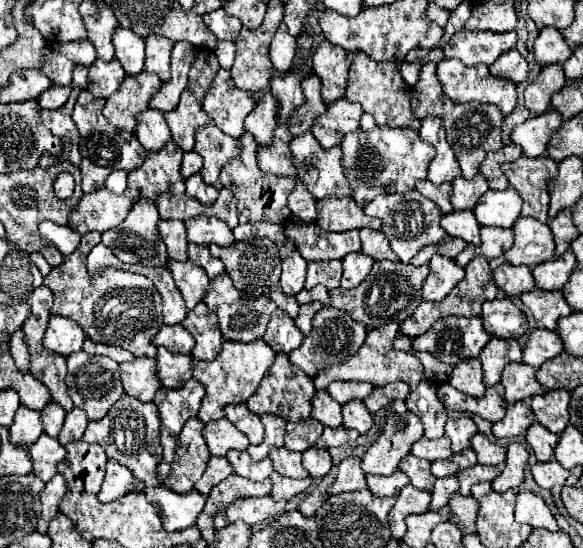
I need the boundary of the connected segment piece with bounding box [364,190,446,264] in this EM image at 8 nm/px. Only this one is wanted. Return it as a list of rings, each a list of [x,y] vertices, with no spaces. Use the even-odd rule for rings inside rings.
[[[410,190],[404,194],[378,196],[364,208],[364,212],[366,216],[376,216],[382,220],[382,232],[390,240],[390,246],[398,254],[400,262],[404,264],[410,264],[412,256],[416,256],[424,246],[438,244],[446,236],[444,228],[440,226],[440,218],[444,214],[440,212],[440,208],[436,208],[436,204],[432,204],[432,200],[420,196],[420,192],[416,190]]]

